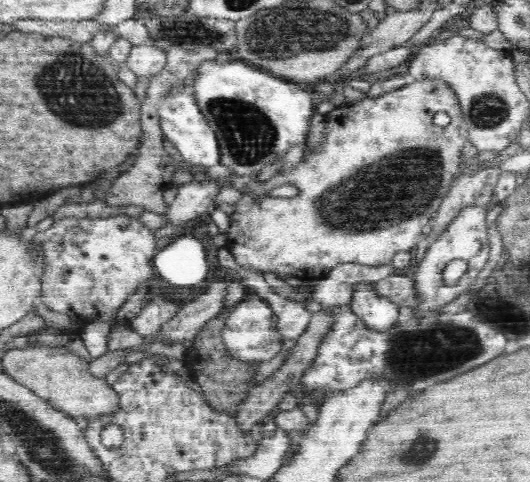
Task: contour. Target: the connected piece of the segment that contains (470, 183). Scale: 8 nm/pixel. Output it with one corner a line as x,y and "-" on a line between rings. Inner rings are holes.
486,168
480,172
466,172
456,180
456,186
449,186
450,194
446,194
440,202
440,208
429,221
430,232
425,232
430,238
439,238
448,226
472,206
480,206
483,210
490,210
496,204
495,188
498,180
503,176
503,168
498,170

